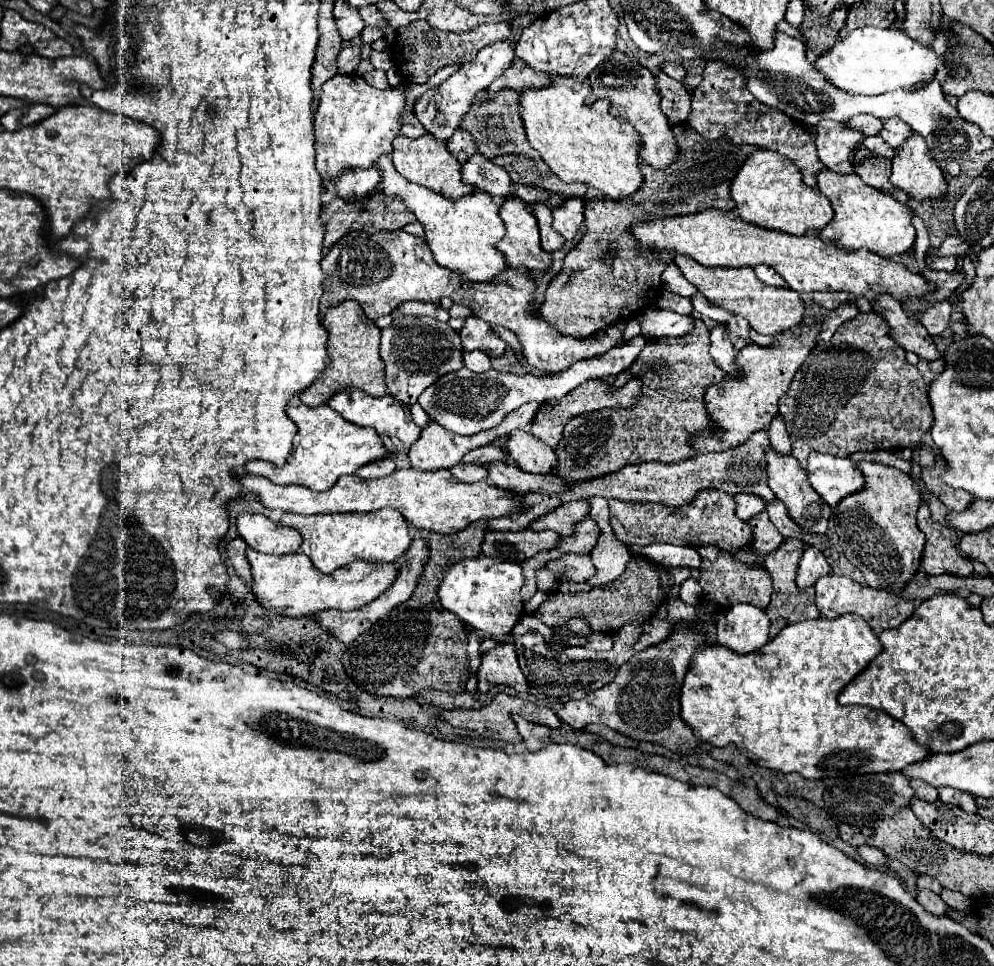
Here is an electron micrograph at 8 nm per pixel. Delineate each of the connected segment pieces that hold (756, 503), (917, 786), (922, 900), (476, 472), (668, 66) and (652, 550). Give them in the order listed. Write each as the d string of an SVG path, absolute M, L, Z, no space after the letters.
M739 494L735 496L735 502L737 502L737 516L741 520L751 520L759 512L763 512L767 504L763 502L761 496L755 496L755 494Z
M911 780L911 786L915 790L915 798L923 798L925 802L935 802L939 800L939 792L935 786L923 782L923 780Z
M919 892L917 902L931 914L935 916L947 916L947 904L933 892Z
M455 464L449 468L451 476L461 480L461 482L479 482L479 480L485 480L487 478L487 468L481 466L481 464Z
M663 62L659 68L661 68L667 76L671 76L671 78L675 78L675 80L683 80L683 78L685 78L685 70L683 70L681 64L677 64L677 62Z
M651 544L651 546L633 545L630 547L631 555L642 554L655 560L657 564L663 564L667 568L671 566L687 566L687 568L699 568L701 556L693 548L683 548L683 546L669 546L669 544Z

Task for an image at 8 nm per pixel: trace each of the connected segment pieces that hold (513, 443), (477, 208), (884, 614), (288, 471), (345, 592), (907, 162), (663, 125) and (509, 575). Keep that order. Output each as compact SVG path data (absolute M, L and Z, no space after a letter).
M525 430L511 432L509 458L513 458L521 470L531 474L551 474L559 466L555 452Z
M381 156L375 166L379 166L383 176L383 192L389 200L399 196L409 212L417 216L417 220L425 228L425 240L435 256L435 262L439 266L459 272L469 282L485 282L491 284L497 280L501 272L507 270L507 260L503 252L499 252L495 246L505 236L505 224L499 216L499 204L491 200L485 192L473 192L469 196L463 196L459 200L449 200L443 194L437 194L429 188L423 188L419 184L413 184L405 180L395 168L389 156Z
M823 576L815 582L815 590L817 590L817 608L821 612L821 616L825 618L837 618L845 612L853 612L863 616L863 620L871 626L871 630L875 634L881 634L887 628L897 628L899 624L903 624L915 610L915 604L909 600L903 600L897 594L889 594L885 590L877 590L871 586L861 586L859 582L847 578L847 576Z
M327 404L317 408L309 406L289 408L287 414L293 422L301 424L299 432L295 434L295 444L287 462L283 466L275 466L265 460L249 460L245 464L247 474L269 478L275 484L299 484L315 492L325 492L337 482L339 476L355 474L359 466L389 456L387 452L383 452L383 444L379 444L379 436L375 436L375 430L361 428L343 420Z
M247 548L247 560L251 564L251 584L249 590L253 592L255 600L269 612L277 612L291 618L319 614L331 608L339 610L355 610L377 596L381 596L389 584L397 576L397 564L367 564L367 562L351 562L331 574L319 572L311 560L303 552L285 554L285 556L269 556L261 554L253 548Z
M915 134L903 144L903 148L895 150L891 184L917 202L943 200L947 190L941 168L931 156L927 156L927 146Z
M617 50L607 60L609 66L599 66L589 74L591 88L611 102L611 114L617 118L625 118L643 140L643 160L651 164L655 170L669 168L679 158L679 146L675 142L675 136L671 132L671 122L661 110L661 92L657 88L657 78L643 68L641 64L635 64L625 54L617 58Z
M489 556L467 558L449 568L439 586L439 600L443 608L455 612L475 630L481 630L487 636L507 636L523 616L523 602L519 596L523 582L523 570L515 562Z

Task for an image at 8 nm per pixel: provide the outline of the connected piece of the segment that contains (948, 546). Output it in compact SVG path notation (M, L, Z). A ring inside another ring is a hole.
M919 508L917 526L925 534L925 548L921 556L921 570L937 574L955 574L971 576L973 564L957 550L957 534L953 528L947 528L929 516L929 508Z

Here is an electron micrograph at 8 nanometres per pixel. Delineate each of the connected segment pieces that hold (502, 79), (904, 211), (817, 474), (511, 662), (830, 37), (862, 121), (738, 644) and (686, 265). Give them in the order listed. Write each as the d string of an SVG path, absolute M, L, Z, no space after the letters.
M515 58L513 64L507 68L507 72L503 72L503 76L499 76L499 80L495 80L495 82L487 88L487 94L489 94L489 96L497 96L499 92L503 92L503 90L507 90L507 88L515 90L517 94L519 94L519 92L525 92L527 88L529 88L529 90L531 90L531 88L541 90L541 88L549 86L551 80L553 80L551 74L537 74L535 70L527 68L527 64L521 64L519 58Z
M823 170L817 176L817 188L823 196L829 198L835 210L831 224L827 224L827 228L819 232L823 240L837 242L845 250L867 248L881 258L903 254L913 246L915 228L911 208L893 200L893 196L867 186L857 174L837 174L831 170Z
M811 452L807 460L807 478L813 490L835 508L843 496L857 492L863 486L863 476L847 458Z
M499 644L481 652L481 666L477 670L479 692L487 692L493 684L505 684L517 692L527 692L527 680L519 668L513 644Z
M841 6L837 8L837 18L835 22L829 22L827 26L821 24L817 20L817 16L813 14L813 10L809 10L809 18L803 20L801 28L805 38L807 38L807 58L811 62L815 62L819 56L823 56L825 52L829 52L829 48L835 44L835 40L839 38L839 30L845 26L845 20L847 20L847 12L849 12L849 6Z
M863 114L863 116L853 116L853 120L847 122L847 126L853 126L853 128L859 128L861 132L865 132L865 136L875 136L881 132L883 128L883 122L875 116L869 116L869 114Z
M735 604L717 616L715 626L717 644L731 646L735 652L747 654L769 640L771 620L765 610L753 604Z
M679 256L675 264L683 272L683 276L693 286L697 286L699 292L705 294L705 298L711 304L721 306L731 314L743 316L757 334L781 334L797 326L803 320L805 302L799 298L799 294L795 290L789 292L789 288L775 288L775 286L763 284L755 276L753 268L733 268L733 270L731 268L707 268L701 264L695 264L693 260L687 260L687 256Z

